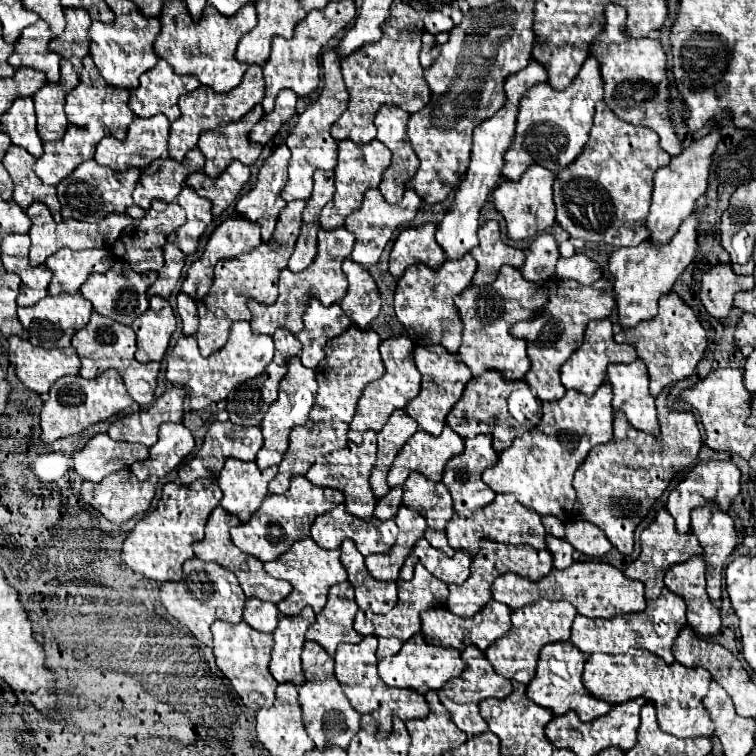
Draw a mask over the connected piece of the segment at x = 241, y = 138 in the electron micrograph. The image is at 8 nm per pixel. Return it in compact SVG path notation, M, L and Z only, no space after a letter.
M256 105L256 109L252 109L240 121L234 121L210 133L202 133L198 149L206 157L204 173L208 177L212 179L220 177L220 173L224 173L224 169L232 161L240 161L250 167L258 159L262 147L258 143L252 143L248 139L248 133L256 125L256 121L260 121L262 115L264 115L262 105Z

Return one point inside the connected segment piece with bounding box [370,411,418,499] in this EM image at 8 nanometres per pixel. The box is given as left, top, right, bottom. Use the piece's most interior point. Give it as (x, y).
(400, 427)

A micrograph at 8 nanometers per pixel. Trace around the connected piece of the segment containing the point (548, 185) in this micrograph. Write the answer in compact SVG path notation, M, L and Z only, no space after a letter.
M532 165L520 181L502 181L494 189L494 207L496 211L504 217L506 221L506 235L512 241L522 241L528 237L534 237L554 225L554 201L552 201L552 183L554 183L554 173L540 167Z

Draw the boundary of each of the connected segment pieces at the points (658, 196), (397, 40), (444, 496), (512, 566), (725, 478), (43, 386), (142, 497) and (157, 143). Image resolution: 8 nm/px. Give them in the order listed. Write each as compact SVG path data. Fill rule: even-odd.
M714 127L706 137L692 141L680 155L672 157L672 163L658 169L656 177L654 177L654 191L652 191L652 205L650 205L650 213L646 217L646 229L650 231L650 241L652 245L662 245L668 243L680 223L694 211L696 199L706 191L706 181L708 181L708 173L710 173L710 157L716 149L720 141L720 131L718 127Z
M394 1L390 17L382 25L382 39L378 43L364 45L350 57L342 59L342 75L350 93L350 103L342 117L332 125L332 137L336 141L350 139L354 143L370 143L376 137L374 117L382 105L396 105L408 113L420 111L424 105L428 105L430 89L422 77L422 65L418 59L422 33L424 23L420 19L420 13L402 1ZM364 55L374 57L366 57L364 61Z
M410 473L402 489L404 489L402 503L418 511L428 521L428 529L424 535L428 543L432 543L434 549L440 549L450 557L454 549L448 545L444 525L454 515L454 509L452 509L452 495L448 493L446 485L432 483L422 473Z
M482 541L478 555L472 559L472 573L462 585L448 585L448 599L446 599L446 609L452 611L458 617L472 617L476 615L490 599L490 585L496 577L504 573L516 573L528 581L540 581L544 575L548 575L552 569L552 555L548 551L536 551L528 545L504 545L496 541Z
M708 461L708 463L700 463L698 467L694 467L678 485L676 489L668 495L668 503L666 503L666 511L674 517L676 521L676 529L678 533L686 533L690 529L690 511L712 503L716 507L720 507L720 511L728 511L732 499L740 493L740 471L736 465L732 463L722 463L722 461Z
M8 337L10 361L16 365L18 379L34 393L46 395L50 385L64 375L78 375L80 359L74 347L44 349L20 337Z
M124 469L124 471L118 471L118 473L112 473L108 475L104 481L100 483L90 483L90 481L84 481L82 483L82 499L98 509L108 521L112 523L124 523L128 519L132 519L134 515L140 515L140 513L146 513L152 499L154 499L154 491L156 491L156 483L158 483L158 477L148 477L144 483L138 481L134 477L132 471Z
M154 115L150 119L134 119L130 129L128 129L128 135L124 141L118 141L116 137L112 135L106 135L98 147L96 147L96 155L94 159L100 163L100 165L106 165L106 167L112 167L116 171L120 169L130 169L130 167L136 167L136 169L144 169L148 167L154 159L160 159L160 157L166 157L168 155L168 129L170 129L170 123L166 117L162 115Z

